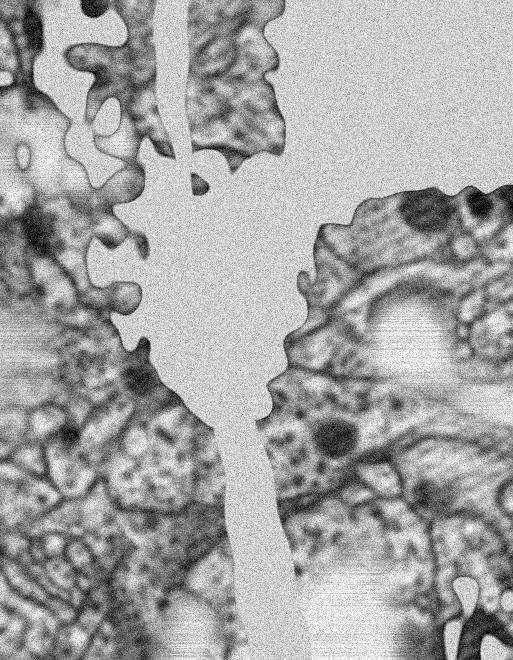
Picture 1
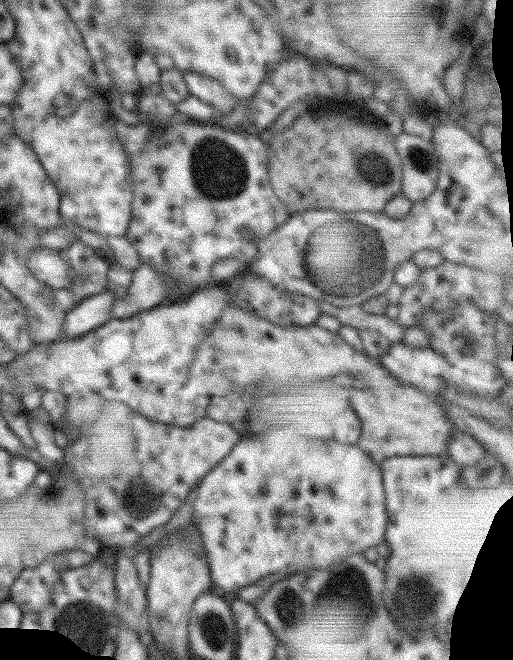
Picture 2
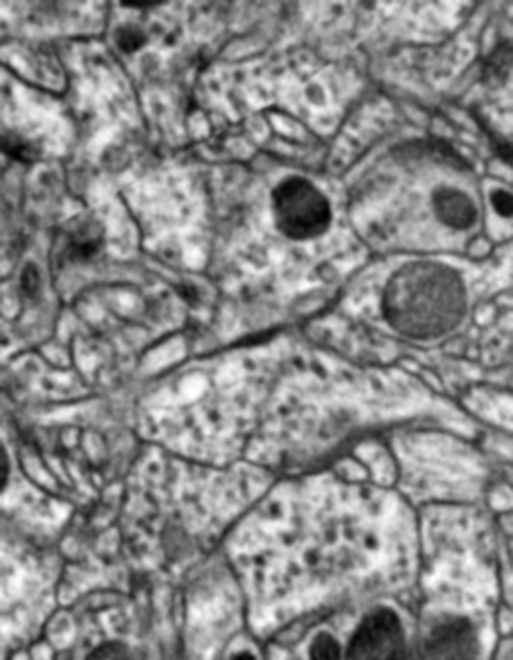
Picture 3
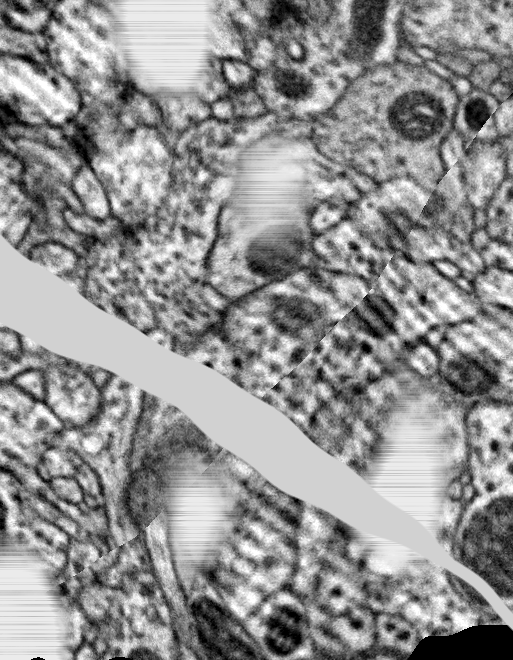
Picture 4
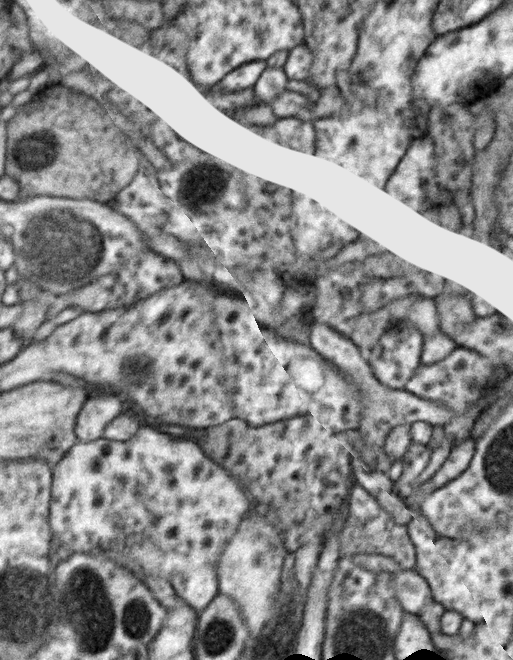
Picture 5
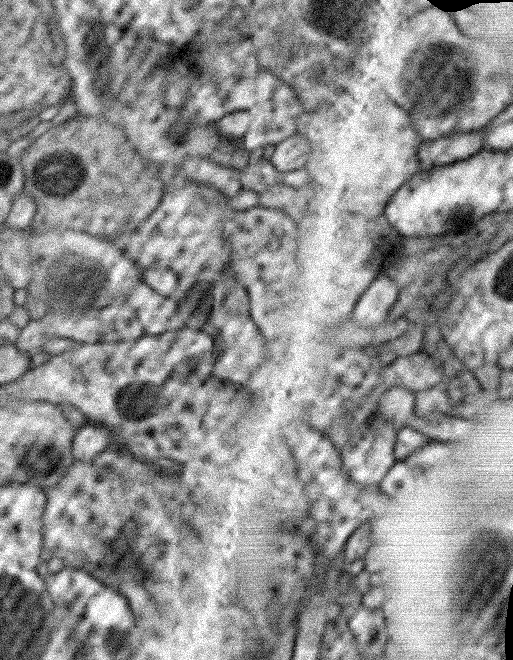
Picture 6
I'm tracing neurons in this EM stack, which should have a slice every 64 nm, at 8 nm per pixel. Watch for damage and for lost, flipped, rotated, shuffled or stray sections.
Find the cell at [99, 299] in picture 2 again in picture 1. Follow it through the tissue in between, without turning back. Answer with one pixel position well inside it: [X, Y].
[94, 519]

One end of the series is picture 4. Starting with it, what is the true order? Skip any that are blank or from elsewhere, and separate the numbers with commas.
4, 6, 1, 5, 3, 2

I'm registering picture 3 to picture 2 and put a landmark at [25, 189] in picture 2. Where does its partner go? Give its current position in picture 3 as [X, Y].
[107, 224]

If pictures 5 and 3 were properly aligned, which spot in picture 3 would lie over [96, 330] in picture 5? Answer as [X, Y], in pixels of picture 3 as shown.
[384, 381]

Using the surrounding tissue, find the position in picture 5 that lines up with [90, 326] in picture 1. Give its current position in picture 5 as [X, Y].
[351, 259]

